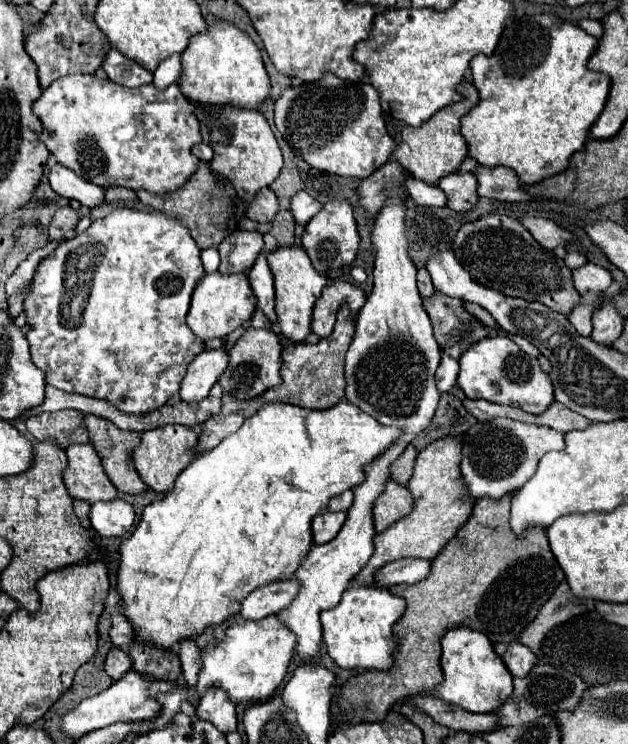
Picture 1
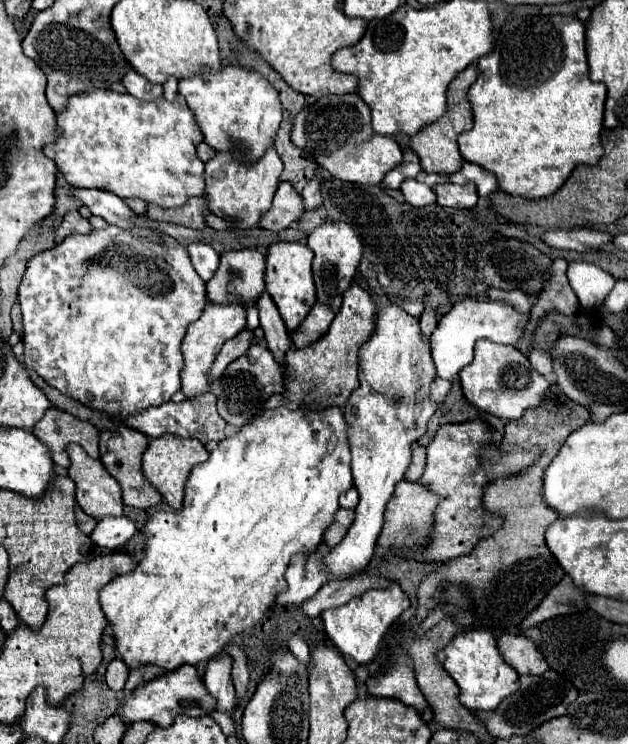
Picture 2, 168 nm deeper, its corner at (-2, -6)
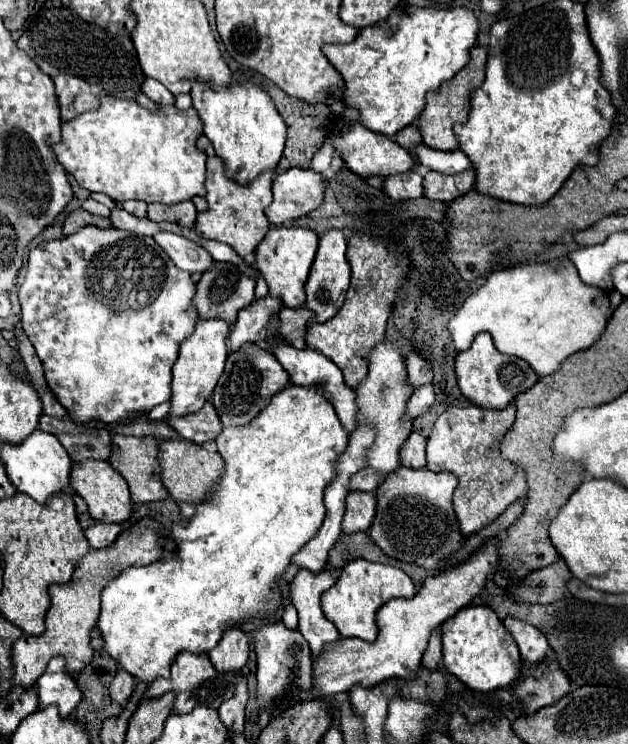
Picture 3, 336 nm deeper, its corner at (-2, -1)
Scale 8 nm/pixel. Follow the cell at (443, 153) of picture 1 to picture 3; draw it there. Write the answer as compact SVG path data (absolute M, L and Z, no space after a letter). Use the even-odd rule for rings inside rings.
M475 45L471 49L471 59L469 63L449 81L441 83L441 87L437 91L427 93L427 105L417 121L417 127L421 129L423 135L423 143L431 149L439 149L439 151L453 151L459 147L455 133L453 133L453 125L455 123L465 123L467 115L469 115L469 97L471 91L483 85L485 79L485 63L487 63L487 47Z

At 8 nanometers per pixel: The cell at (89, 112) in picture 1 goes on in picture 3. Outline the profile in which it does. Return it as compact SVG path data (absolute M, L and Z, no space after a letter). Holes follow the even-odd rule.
M103 97L97 111L87 111L75 121L63 123L63 141L53 145L59 163L71 173L87 191L99 191L109 195L117 203L129 199L141 199L145 203L173 205L195 195L205 195L205 161L207 157L197 149L195 141L203 133L203 123L195 109L177 111L175 105L161 107L159 113L151 113L137 105L137 101Z

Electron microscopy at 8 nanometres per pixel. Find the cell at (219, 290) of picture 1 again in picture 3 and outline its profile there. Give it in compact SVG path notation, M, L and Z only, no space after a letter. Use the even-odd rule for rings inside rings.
M209 319L209 321L197 321L195 331L191 337L185 339L185 343L181 343L181 351L179 357L173 365L173 381L171 381L171 409L169 409L169 417L183 417L183 415L191 415L197 413L205 401L209 399L209 395L213 393L225 359L227 359L227 347L225 347L225 337L229 335L229 325L221 319Z

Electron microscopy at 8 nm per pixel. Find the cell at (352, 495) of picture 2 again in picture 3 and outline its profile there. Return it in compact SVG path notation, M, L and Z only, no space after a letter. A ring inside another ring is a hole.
M369 467L351 477L351 491L375 491L377 485L379 485L379 473L369 471Z

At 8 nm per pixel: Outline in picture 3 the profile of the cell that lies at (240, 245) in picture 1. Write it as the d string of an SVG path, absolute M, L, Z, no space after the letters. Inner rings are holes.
M215 263L215 267L203 273L197 283L197 293L193 297L193 307L197 311L197 319L225 319L231 327L237 321L237 311L255 301L255 283L243 271L229 263Z

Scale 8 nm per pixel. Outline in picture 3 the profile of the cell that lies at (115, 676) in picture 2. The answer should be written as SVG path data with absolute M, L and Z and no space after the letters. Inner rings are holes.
M119 669L113 683L111 683L111 689L109 689L111 699L115 703L119 703L121 707L125 707L125 703L129 701L129 695L133 693L133 689L135 689L135 677L131 677L127 671Z

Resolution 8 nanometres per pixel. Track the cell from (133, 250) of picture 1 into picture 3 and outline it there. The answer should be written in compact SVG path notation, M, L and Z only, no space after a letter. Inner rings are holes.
M83 227L81 231L63 237L59 241L43 241L29 253L27 275L19 289L19 301L23 309L23 317L21 317L23 331L27 333L29 341L35 347L37 357L43 363L49 389L55 393L57 401L67 409L69 419L77 423L77 427L91 427L91 421L127 425L135 421L139 415L147 415L155 405L169 401L171 367L179 355L179 345L185 341L185 337L189 337L195 331L195 323L197 323L197 311L191 305L193 297L195 297L195 283L191 281L191 275L187 271L181 271L151 237L141 237L131 231L121 231L121 229L105 231L99 227Z

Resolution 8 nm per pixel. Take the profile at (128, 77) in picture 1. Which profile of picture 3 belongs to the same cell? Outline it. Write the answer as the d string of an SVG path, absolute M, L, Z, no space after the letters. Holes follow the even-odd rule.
M145 79L143 93L157 105L173 105L175 103L175 95L167 87L163 87L159 81L153 81L153 79Z

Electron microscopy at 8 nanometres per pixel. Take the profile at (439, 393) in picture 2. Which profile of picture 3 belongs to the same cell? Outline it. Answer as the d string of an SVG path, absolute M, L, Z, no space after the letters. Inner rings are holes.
M425 385L417 391L413 391L413 395L409 397L409 403L407 403L407 413L405 413L405 419L415 419L417 415L425 413L435 401L435 393L433 393L433 385Z

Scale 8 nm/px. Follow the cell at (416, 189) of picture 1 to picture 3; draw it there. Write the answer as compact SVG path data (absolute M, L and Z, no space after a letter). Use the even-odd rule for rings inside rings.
M415 171L385 177L383 189L393 199L417 199L423 197L423 177Z

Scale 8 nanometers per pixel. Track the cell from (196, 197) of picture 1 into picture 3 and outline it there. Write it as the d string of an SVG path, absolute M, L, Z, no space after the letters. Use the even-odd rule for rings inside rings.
M183 201L183 203L175 203L175 205L151 203L147 209L147 219L177 223L187 229L191 229L195 225L195 217L197 217L197 211L191 201Z

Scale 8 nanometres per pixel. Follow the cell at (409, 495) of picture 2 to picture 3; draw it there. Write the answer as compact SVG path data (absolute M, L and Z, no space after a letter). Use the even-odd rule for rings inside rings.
M399 467L387 479L377 487L377 513L375 519L367 531L369 539L391 559L397 559L401 563L411 563L419 565L423 569L437 569L439 563L459 551L465 545L465 537L457 525L457 517L453 511L453 491L457 487L457 477L449 471L431 471L431 469L409 469L409 467Z

